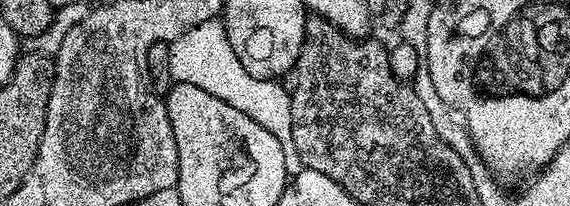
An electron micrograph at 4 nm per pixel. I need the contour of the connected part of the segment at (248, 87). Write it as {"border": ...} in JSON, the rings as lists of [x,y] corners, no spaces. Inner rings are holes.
{"border":[[[224,19],[199,22],[199,26],[187,30],[178,40],[169,44],[169,53],[171,54],[171,78],[174,82],[199,86],[200,89],[215,95],[216,98],[221,98],[228,105],[235,106],[240,113],[247,114],[248,118],[254,119],[268,133],[275,136],[279,146],[283,146],[283,166],[286,177],[292,178],[300,174],[303,165],[299,158],[299,150],[295,150],[295,142],[291,138],[291,102],[293,98],[290,89],[284,88],[277,80],[260,80],[247,74],[243,62],[239,62],[235,50],[231,50],[231,38],[227,38]]]}

